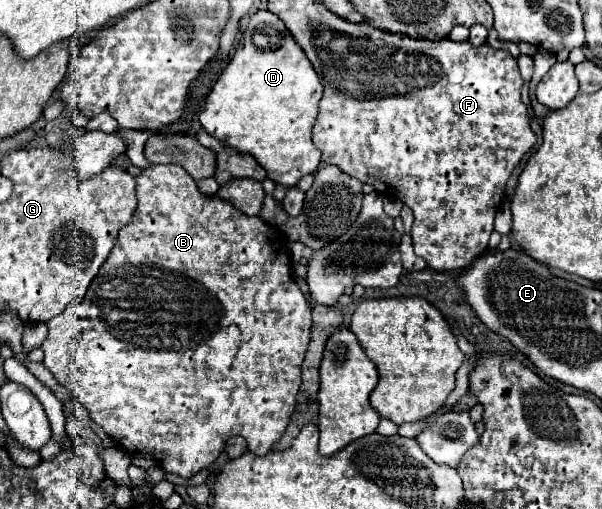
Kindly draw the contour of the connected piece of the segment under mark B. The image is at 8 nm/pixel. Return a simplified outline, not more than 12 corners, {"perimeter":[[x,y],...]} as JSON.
{"perimeter":[[180,165],[44,367],[184,479],[266,455],[310,305],[282,231]]}

